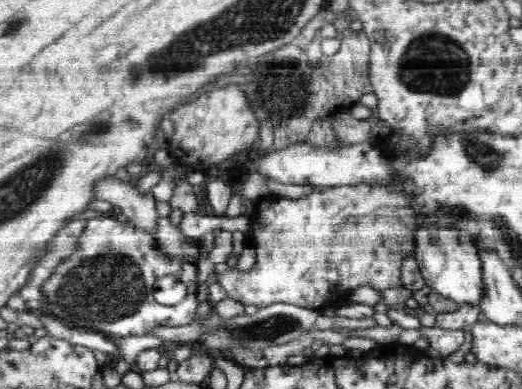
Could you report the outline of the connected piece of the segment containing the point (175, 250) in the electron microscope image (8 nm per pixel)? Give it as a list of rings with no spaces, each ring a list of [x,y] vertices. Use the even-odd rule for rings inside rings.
[[[158,217],[155,227],[155,238],[164,255],[183,259],[190,263],[196,263],[202,253],[199,247],[193,243],[190,237],[183,235],[179,227],[169,221],[169,217]]]

